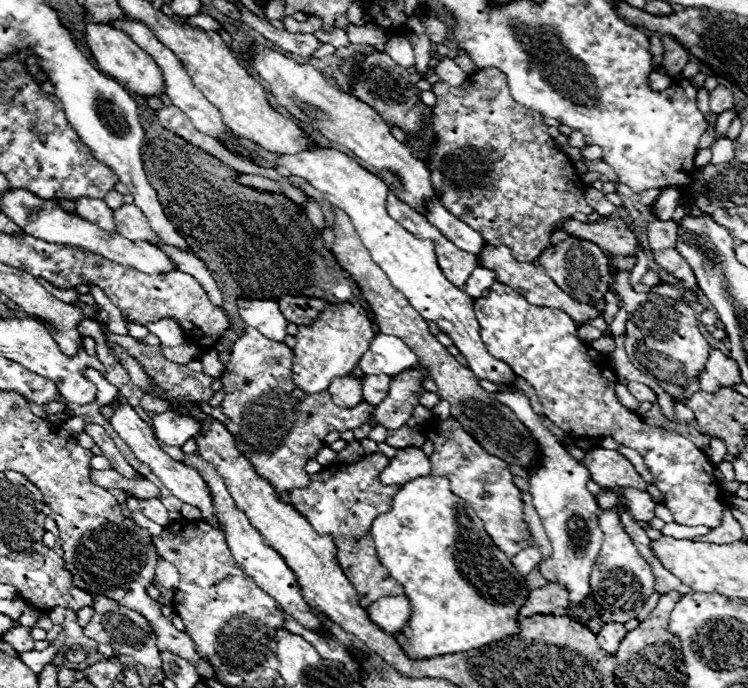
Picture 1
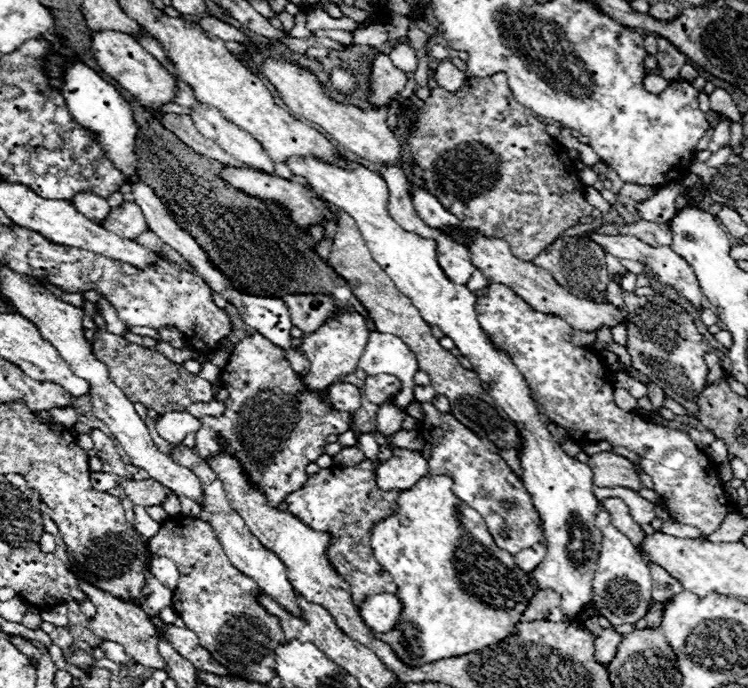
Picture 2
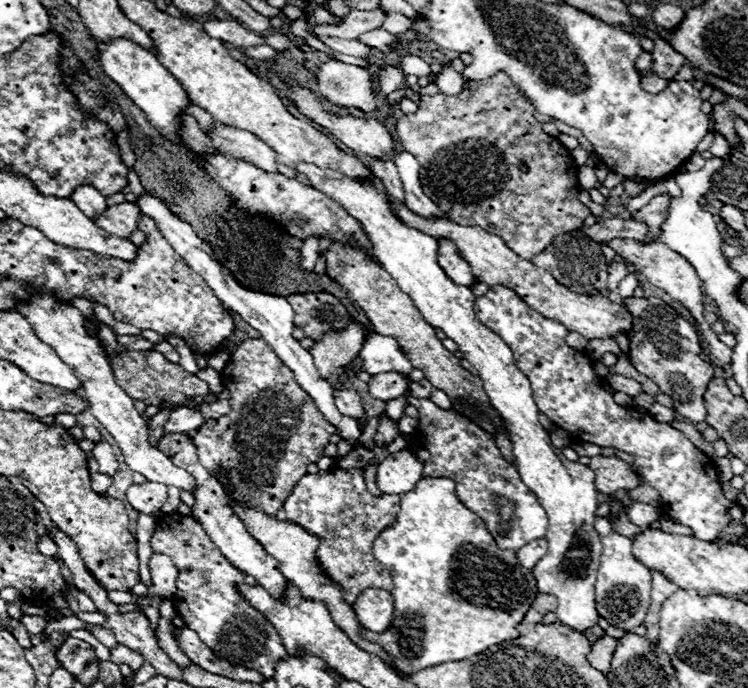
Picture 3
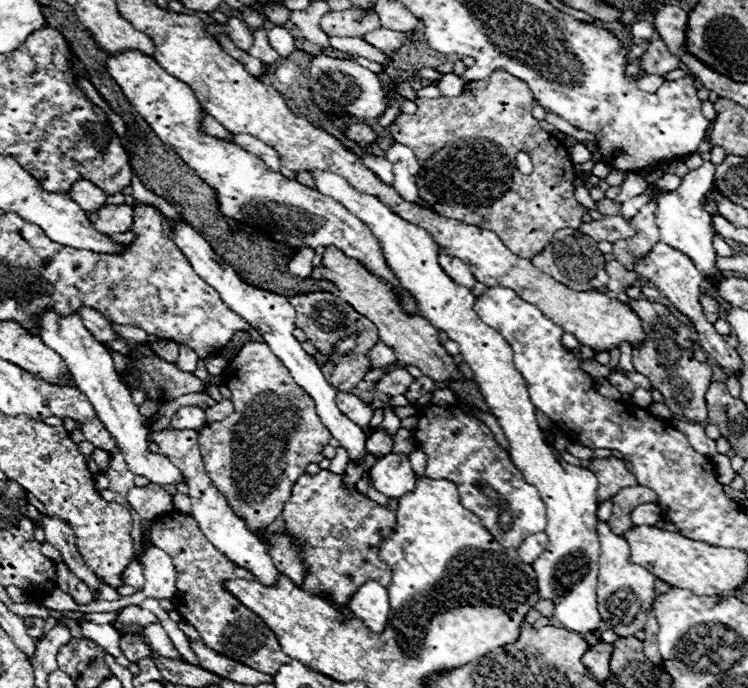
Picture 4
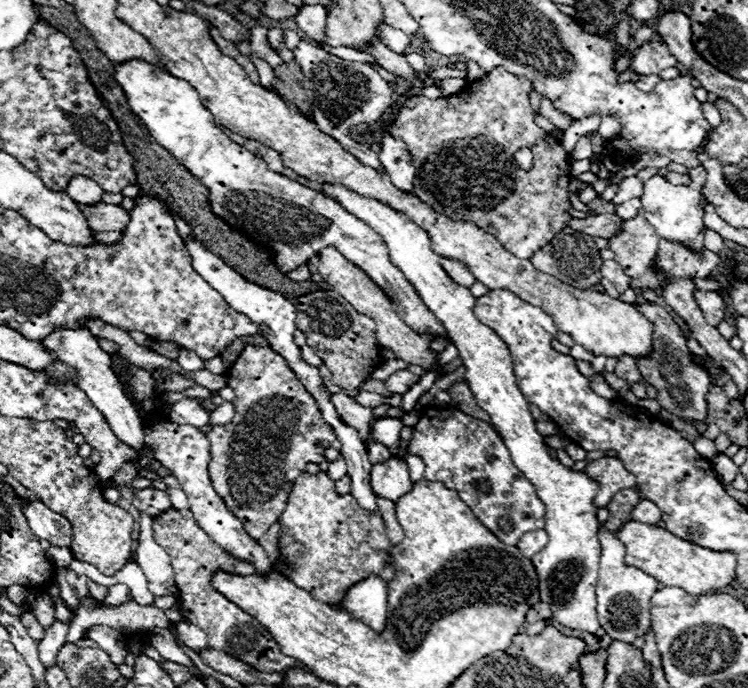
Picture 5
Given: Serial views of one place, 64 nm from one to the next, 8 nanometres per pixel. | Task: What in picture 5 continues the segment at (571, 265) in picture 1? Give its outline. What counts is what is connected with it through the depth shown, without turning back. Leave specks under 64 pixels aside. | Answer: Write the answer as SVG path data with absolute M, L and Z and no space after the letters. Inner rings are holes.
M564 228L560 230L552 240L550 244L546 244L542 250L538 250L530 262L534 264L534 268L562 280L564 284L570 284L570 286L578 286L578 288L590 288L594 284L598 284L602 280L602 274L600 274L600 264L602 264L602 258L598 254L598 248L592 240L592 236L588 234L582 234L582 232L574 232L572 228Z

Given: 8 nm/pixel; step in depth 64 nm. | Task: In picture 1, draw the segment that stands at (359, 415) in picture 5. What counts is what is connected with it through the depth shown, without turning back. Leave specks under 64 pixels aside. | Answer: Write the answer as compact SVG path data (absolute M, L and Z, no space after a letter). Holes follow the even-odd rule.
M344 376L342 380L334 380L334 384L330 384L328 392L332 396L332 402L342 406L342 408L354 408L356 404L362 402L362 386L360 386L360 378L356 376Z

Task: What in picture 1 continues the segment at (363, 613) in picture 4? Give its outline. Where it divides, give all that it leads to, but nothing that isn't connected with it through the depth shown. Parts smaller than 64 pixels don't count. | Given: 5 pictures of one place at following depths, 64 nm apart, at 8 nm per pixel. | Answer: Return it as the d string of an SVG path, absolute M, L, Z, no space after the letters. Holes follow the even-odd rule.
M382 596L368 608L368 618L384 632L398 632L406 626L410 616L410 602L406 596Z

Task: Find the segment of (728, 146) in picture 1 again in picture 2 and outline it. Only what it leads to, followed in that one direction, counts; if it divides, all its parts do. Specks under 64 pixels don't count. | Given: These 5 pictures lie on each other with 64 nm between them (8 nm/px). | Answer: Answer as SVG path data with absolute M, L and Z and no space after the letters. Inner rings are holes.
M722 148L722 150L714 152L714 154L706 160L706 164L708 164L710 168L718 168L718 166L722 166L722 164L728 160L728 156L730 156L730 148Z

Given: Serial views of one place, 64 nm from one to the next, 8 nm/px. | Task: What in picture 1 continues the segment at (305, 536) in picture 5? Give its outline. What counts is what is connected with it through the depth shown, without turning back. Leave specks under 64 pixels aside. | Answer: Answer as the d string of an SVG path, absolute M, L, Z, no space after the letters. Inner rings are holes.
M382 454L364 456L356 464L332 464L322 472L310 476L310 486L300 490L290 490L290 504L312 524L316 532L330 534L336 544L336 560L348 580L358 592L358 604L364 608L378 600L380 596L400 596L402 586L390 576L390 572L380 564L374 540L370 536L370 524L380 514L392 508L392 500L400 488L382 488L378 476L390 458Z

